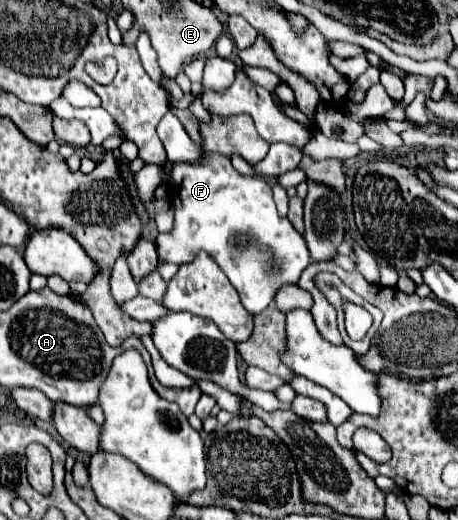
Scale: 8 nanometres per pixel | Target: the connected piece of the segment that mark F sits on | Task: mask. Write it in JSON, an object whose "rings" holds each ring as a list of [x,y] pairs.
{"rings":[[[204,153],[198,163],[174,165],[168,181],[168,197],[174,203],[174,227],[172,231],[156,237],[158,257],[162,261],[184,265],[194,261],[198,249],[206,251],[226,273],[226,277],[238,291],[242,305],[250,313],[262,313],[274,301],[280,287],[296,285],[300,273],[310,263],[310,253],[302,233],[294,229],[288,217],[278,215],[270,185],[260,177],[242,177],[240,173],[236,173],[226,155]]]}

